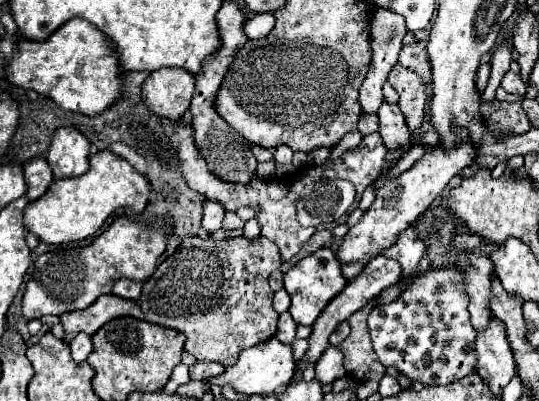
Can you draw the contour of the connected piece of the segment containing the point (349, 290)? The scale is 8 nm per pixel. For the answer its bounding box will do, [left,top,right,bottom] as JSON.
[303,255,401,365]

